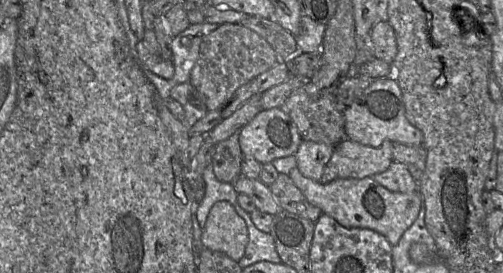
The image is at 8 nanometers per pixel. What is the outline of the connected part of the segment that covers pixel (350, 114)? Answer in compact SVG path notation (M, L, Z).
M379 78L363 91L344 110L346 139L363 145L378 147L384 141L411 146L422 146L423 135L405 116L401 89L397 81Z

